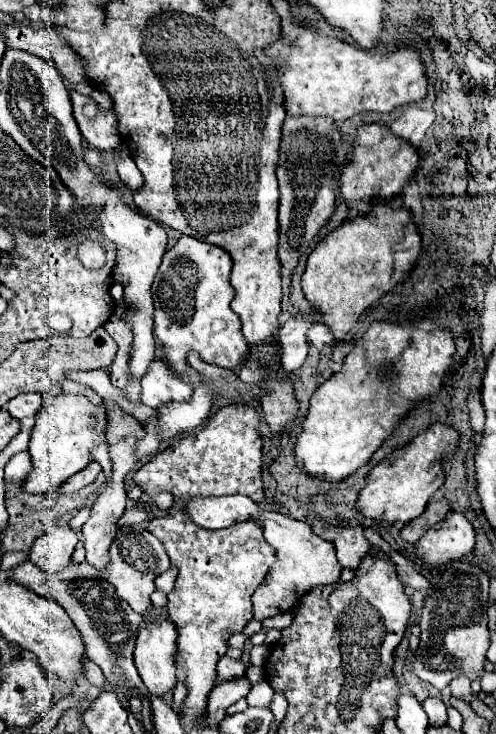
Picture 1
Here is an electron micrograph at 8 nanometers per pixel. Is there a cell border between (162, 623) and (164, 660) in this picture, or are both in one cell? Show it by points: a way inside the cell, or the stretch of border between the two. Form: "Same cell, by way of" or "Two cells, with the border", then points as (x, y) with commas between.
Same cell, by way of (167, 642)

